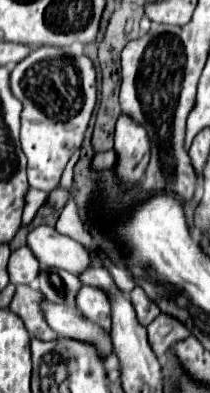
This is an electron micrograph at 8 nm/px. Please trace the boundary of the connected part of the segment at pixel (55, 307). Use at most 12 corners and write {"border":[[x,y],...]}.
{"border":[[40,300],[48,326],[66,338],[112,352],[112,340],[74,306]]}

